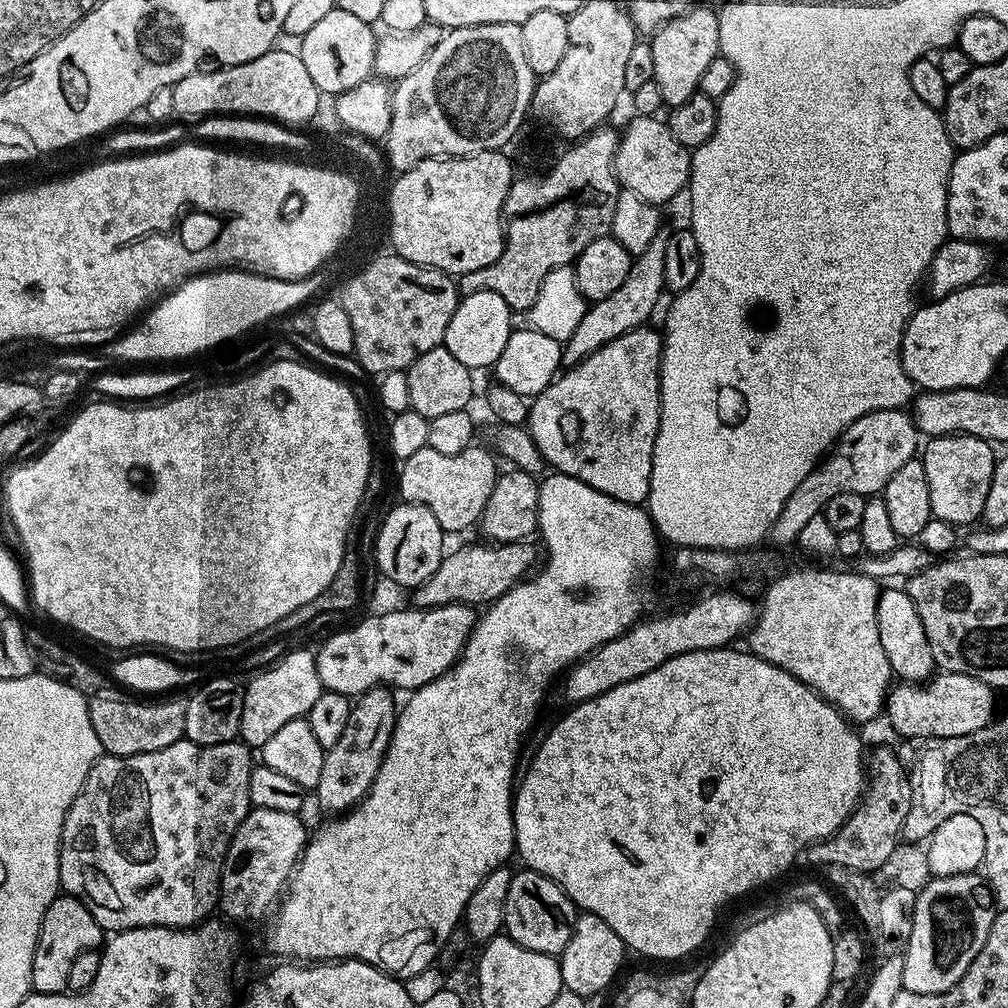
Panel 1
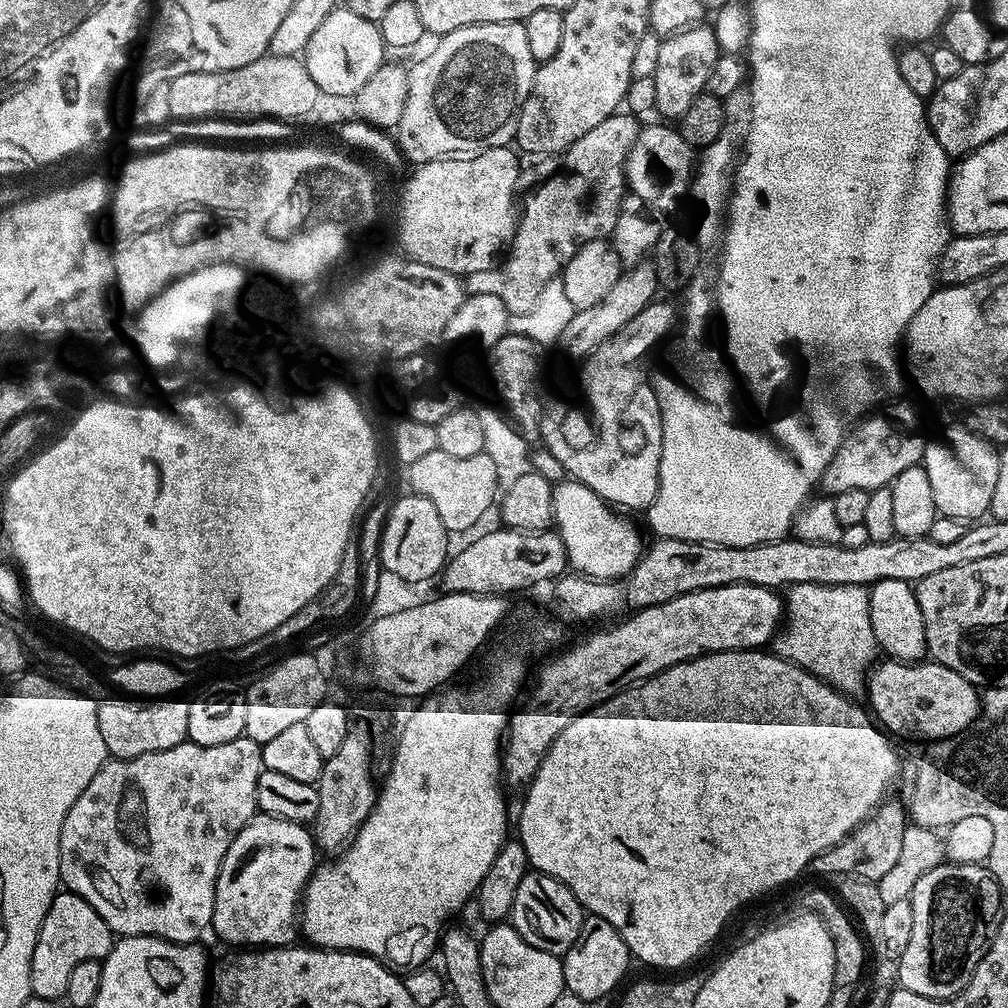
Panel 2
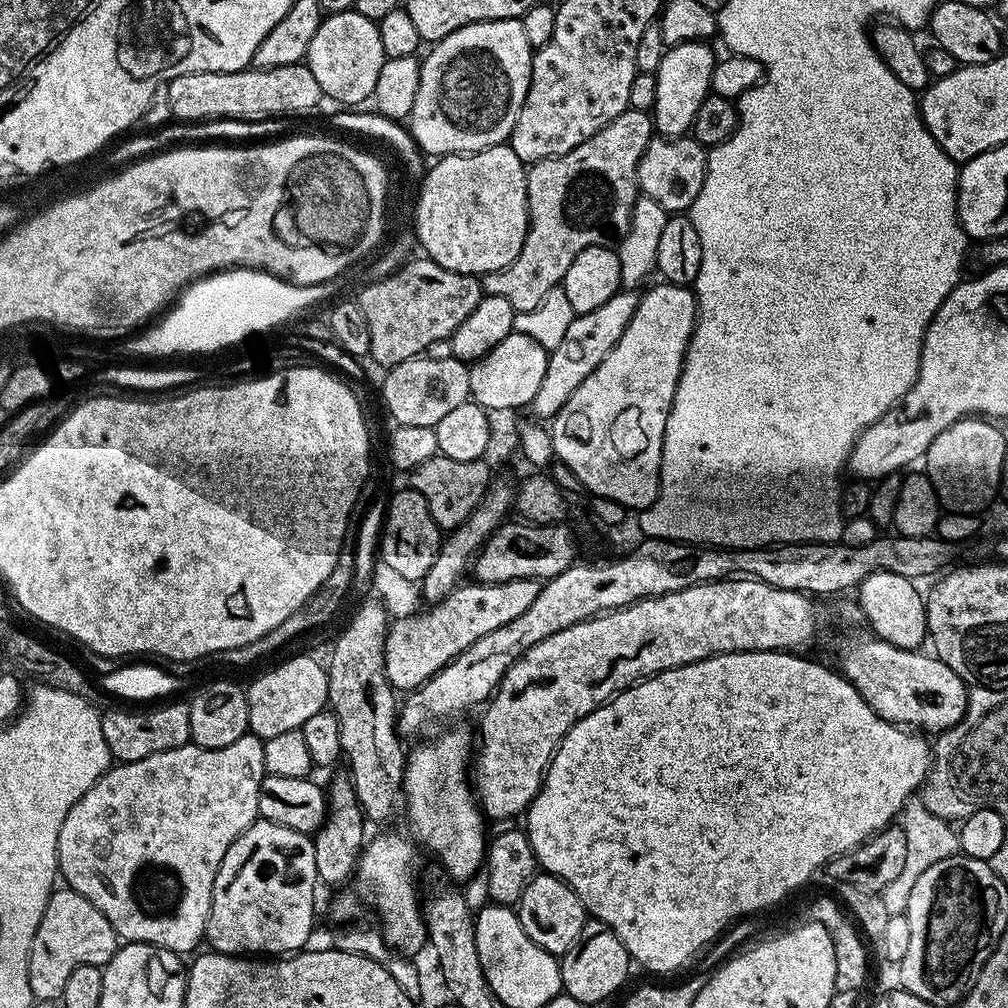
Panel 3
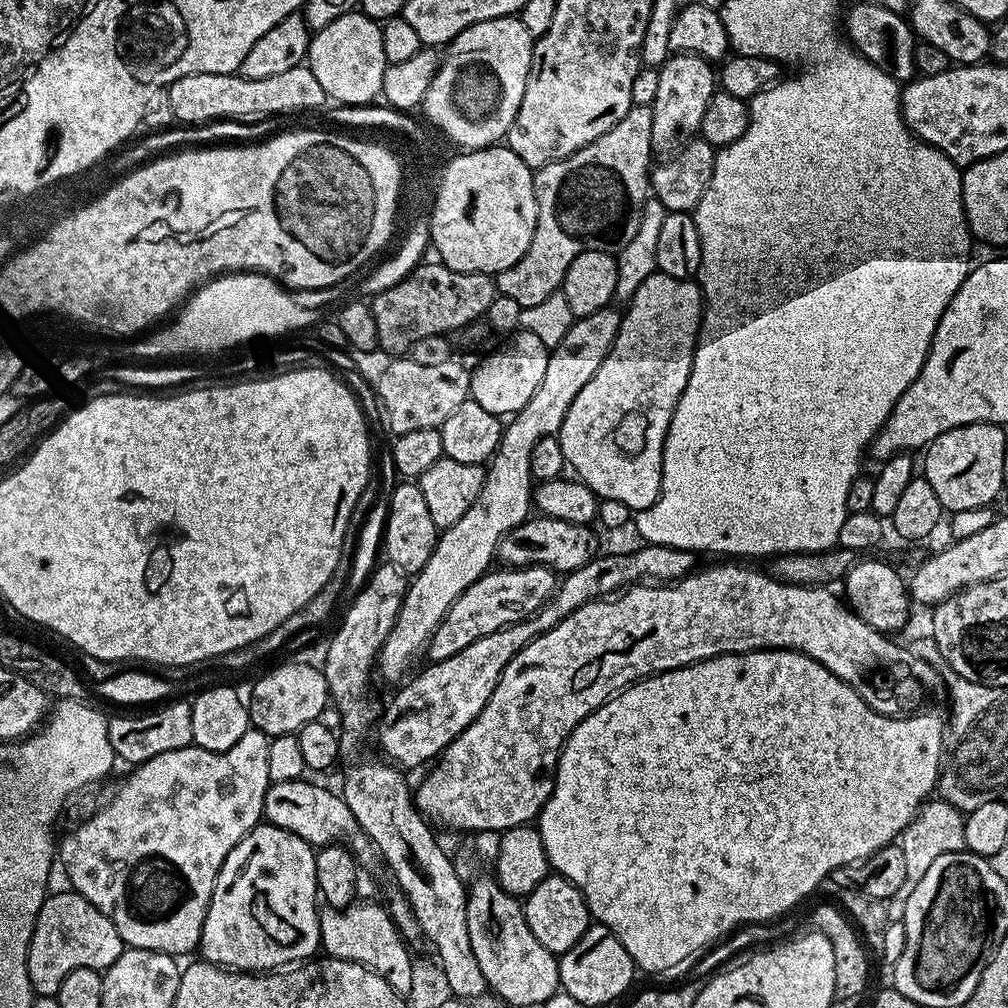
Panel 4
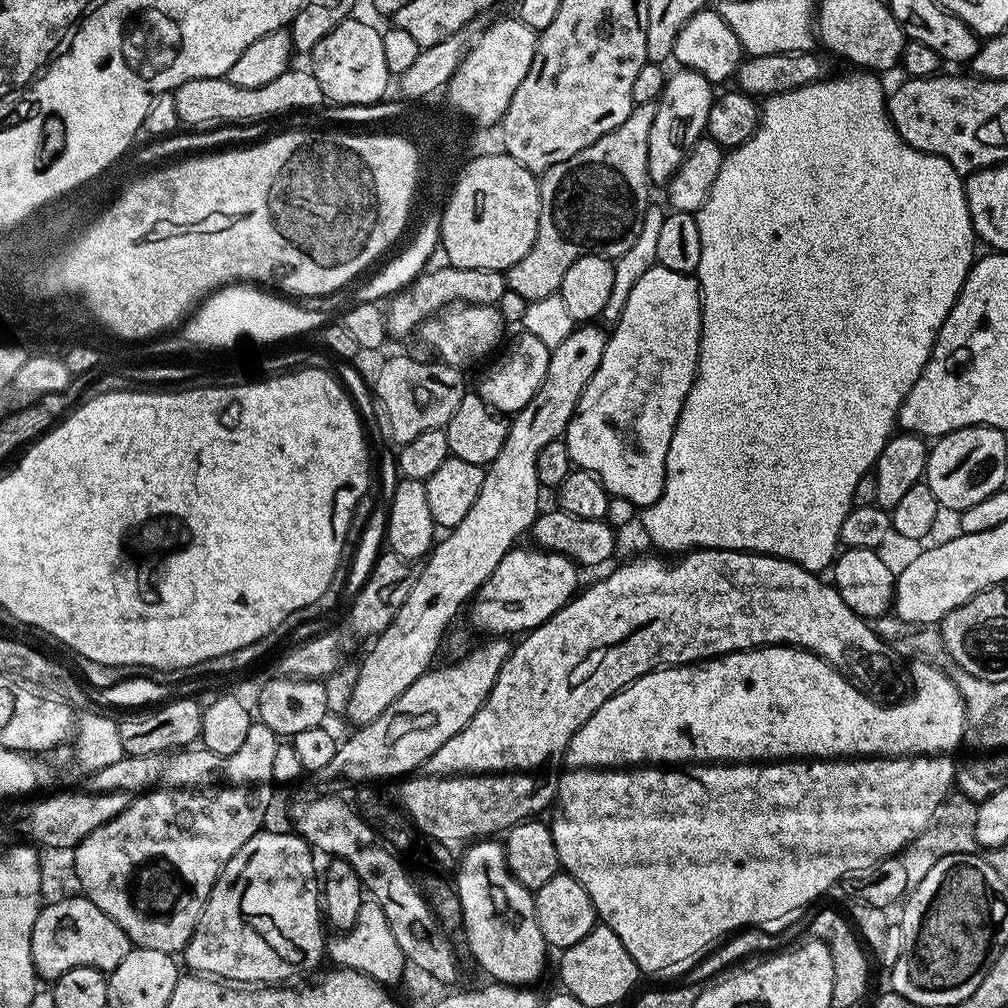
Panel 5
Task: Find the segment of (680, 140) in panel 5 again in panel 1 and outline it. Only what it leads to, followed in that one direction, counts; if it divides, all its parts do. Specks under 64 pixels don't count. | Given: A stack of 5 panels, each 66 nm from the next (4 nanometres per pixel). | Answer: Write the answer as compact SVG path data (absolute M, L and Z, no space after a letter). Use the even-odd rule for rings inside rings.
M689 7L686 14L666 22L662 30L651 37L654 54L654 80L669 109L682 106L686 98L698 91L706 66L720 55L720 17L708 8Z

